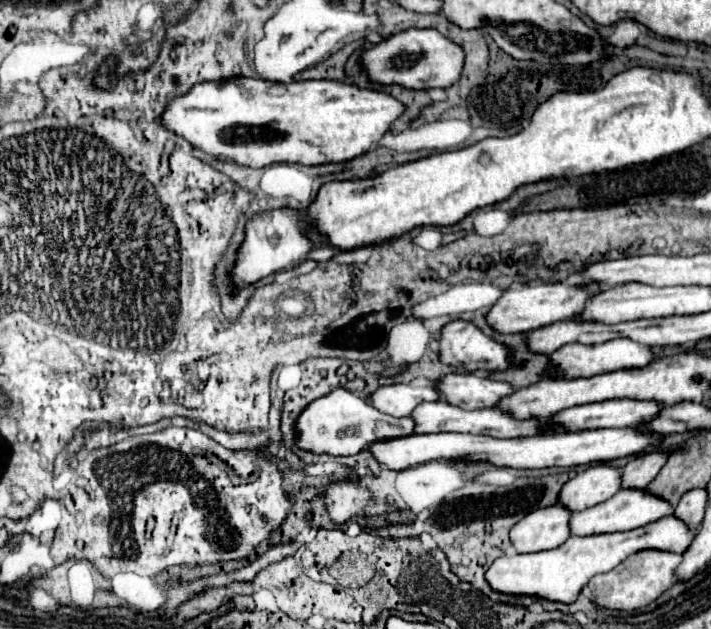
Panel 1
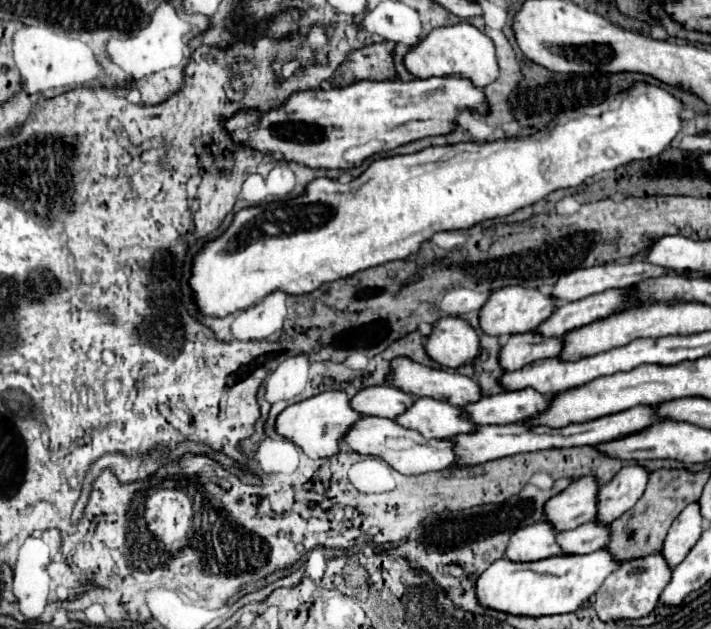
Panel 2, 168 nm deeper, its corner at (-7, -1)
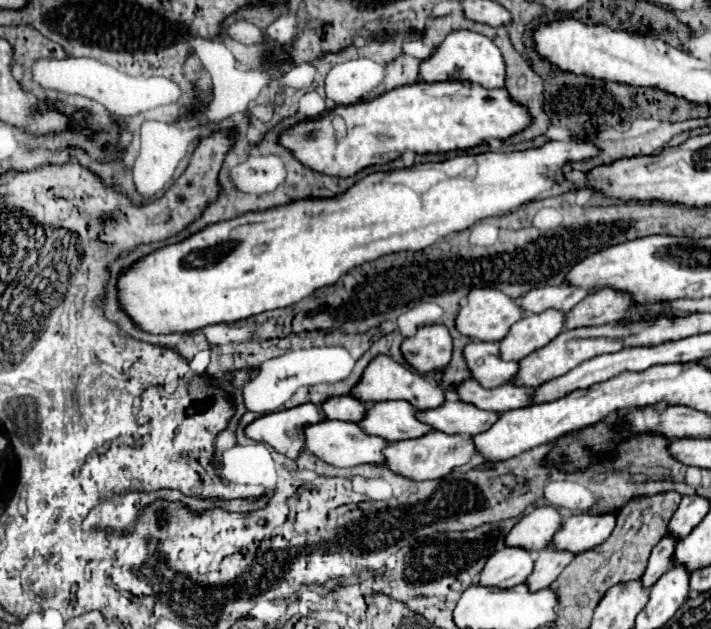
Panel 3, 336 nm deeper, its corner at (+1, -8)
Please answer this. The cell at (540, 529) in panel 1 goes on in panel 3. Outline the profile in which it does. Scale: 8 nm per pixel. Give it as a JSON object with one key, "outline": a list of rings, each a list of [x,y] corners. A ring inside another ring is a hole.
{"outline":[[[506,546],[488,558],[480,584],[500,584],[500,588],[512,588],[512,584],[526,582],[532,570],[534,558],[526,548]]]}

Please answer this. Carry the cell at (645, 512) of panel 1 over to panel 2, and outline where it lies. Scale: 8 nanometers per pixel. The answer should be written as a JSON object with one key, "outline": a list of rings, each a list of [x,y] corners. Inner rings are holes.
{"outline":[[[590,521],[572,531],[558,533],[556,541],[560,541],[562,553],[594,553],[596,549],[602,549],[610,541],[610,533],[608,525],[602,527]]]}

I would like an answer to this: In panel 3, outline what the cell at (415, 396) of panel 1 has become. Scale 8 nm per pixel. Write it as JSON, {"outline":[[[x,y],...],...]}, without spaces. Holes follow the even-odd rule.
{"outline":[[[334,396],[322,404],[324,416],[328,420],[344,420],[344,422],[360,422],[368,412],[368,404],[360,402],[354,396]]]}

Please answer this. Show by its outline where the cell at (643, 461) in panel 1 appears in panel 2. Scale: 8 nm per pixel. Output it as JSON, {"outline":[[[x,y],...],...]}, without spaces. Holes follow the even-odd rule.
{"outline":[[[640,465],[622,467],[614,479],[600,487],[600,509],[596,511],[596,521],[600,525],[610,525],[632,509],[632,505],[642,497],[648,483],[648,471]]]}

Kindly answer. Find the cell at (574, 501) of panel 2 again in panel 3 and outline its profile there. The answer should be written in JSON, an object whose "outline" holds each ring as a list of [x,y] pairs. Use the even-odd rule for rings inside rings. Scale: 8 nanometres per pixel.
{"outline":[[[542,506],[530,510],[506,536],[508,546],[522,546],[530,552],[538,552],[552,544],[554,534],[562,530],[562,514],[554,506]]]}

